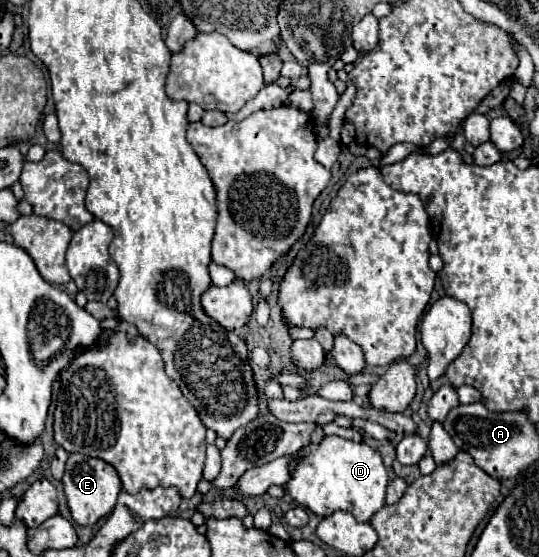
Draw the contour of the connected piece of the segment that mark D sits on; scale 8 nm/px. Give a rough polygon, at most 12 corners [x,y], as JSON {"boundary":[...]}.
{"boundary":[[325,436],[289,462],[289,496],[319,518],[385,506],[381,454]]}

